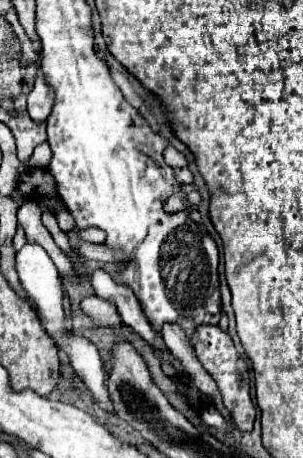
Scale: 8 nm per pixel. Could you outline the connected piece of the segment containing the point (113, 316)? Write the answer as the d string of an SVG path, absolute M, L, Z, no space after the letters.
M87 297L87 299L83 299L83 313L87 313L97 325L105 325L109 329L119 327L119 315L117 315L115 303L111 303L111 301Z

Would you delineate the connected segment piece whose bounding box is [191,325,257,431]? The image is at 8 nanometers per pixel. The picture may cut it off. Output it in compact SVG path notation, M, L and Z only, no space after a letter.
M199 325L191 335L191 345L193 345L199 361L203 363L203 367L215 379L215 383L223 395L223 403L231 411L237 427L241 431L251 431L257 411L255 411L255 405L251 401L251 393L249 393L249 387L251 387L249 369L247 369L245 359L237 353L231 335L227 331L223 331L219 325Z

